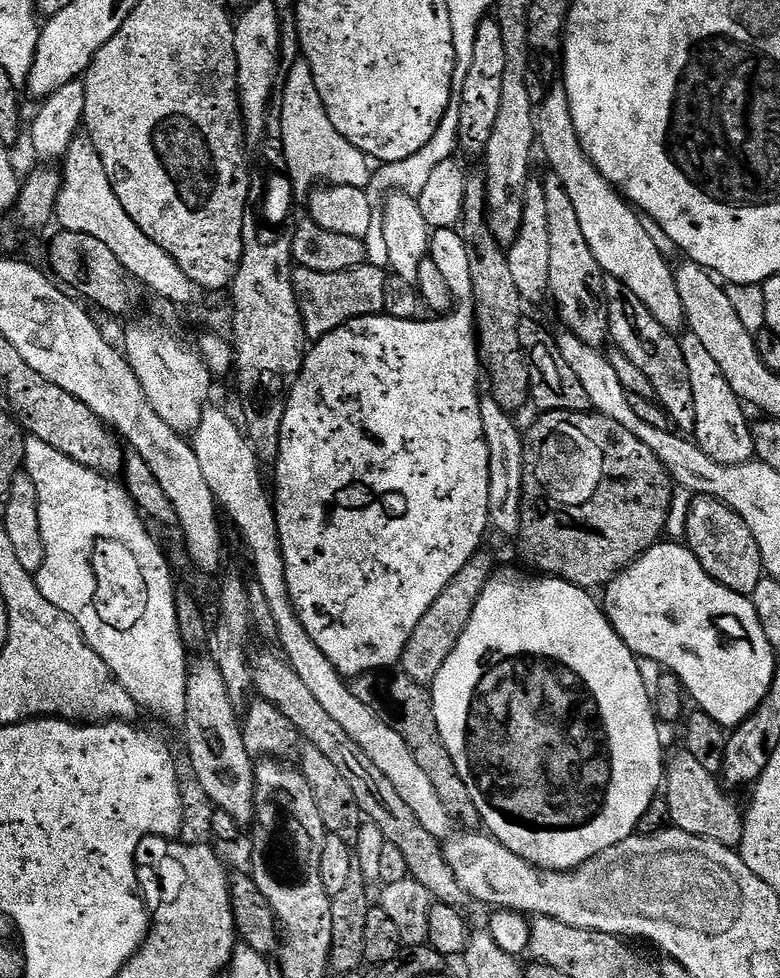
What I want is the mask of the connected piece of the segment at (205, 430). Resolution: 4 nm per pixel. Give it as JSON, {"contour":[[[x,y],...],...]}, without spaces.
{"contour":[[[213,406],[205,407],[201,414],[200,424],[191,433],[190,443],[194,454],[198,458],[198,466],[202,466],[202,475],[206,478],[206,486],[214,494],[219,511],[224,512],[232,519],[248,556],[252,559],[254,580],[261,584],[262,594],[266,594],[266,602],[270,606],[272,620],[278,626],[279,651],[288,665],[302,678],[303,684],[313,692],[314,699],[325,708],[326,714],[354,738],[354,742],[370,758],[386,778],[390,778],[390,786],[398,790],[398,798],[414,810],[414,818],[422,822],[422,827],[434,837],[447,838],[453,835],[454,821],[452,816],[438,802],[438,794],[434,794],[434,786],[430,778],[426,778],[422,766],[414,762],[402,734],[392,728],[391,723],[383,720],[370,706],[354,698],[349,681],[340,675],[340,671],[332,665],[316,646],[302,626],[296,611],[292,606],[292,599],[288,594],[286,576],[284,574],[284,559],[280,553],[280,535],[276,530],[276,511],[274,500],[264,489],[264,480],[260,477],[262,465],[257,460],[252,446],[246,439],[241,425],[236,424],[224,412],[219,412]]]}

